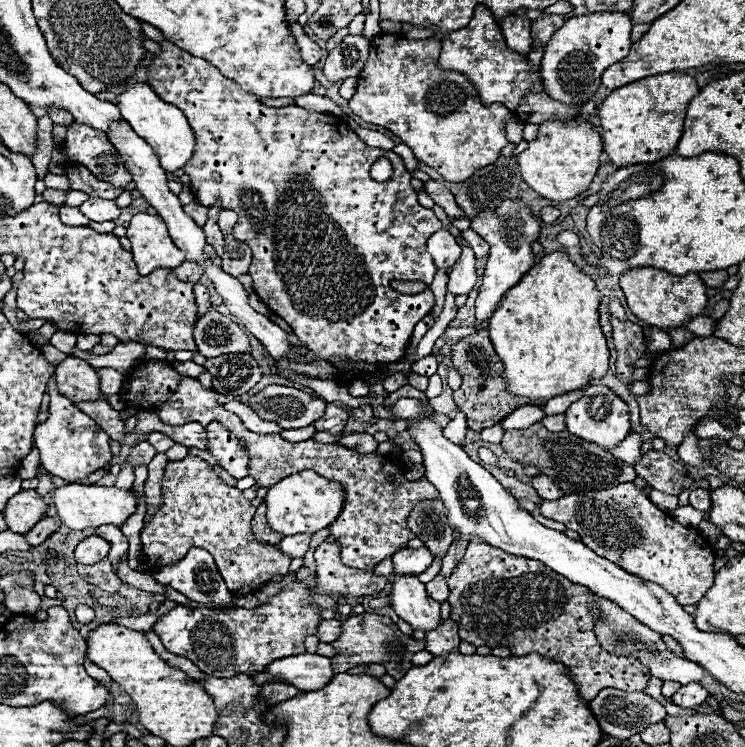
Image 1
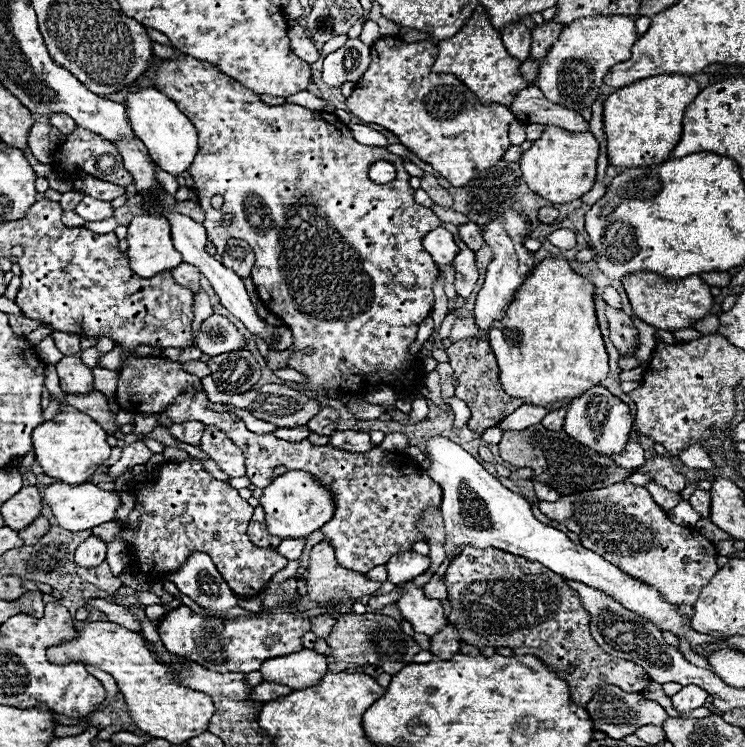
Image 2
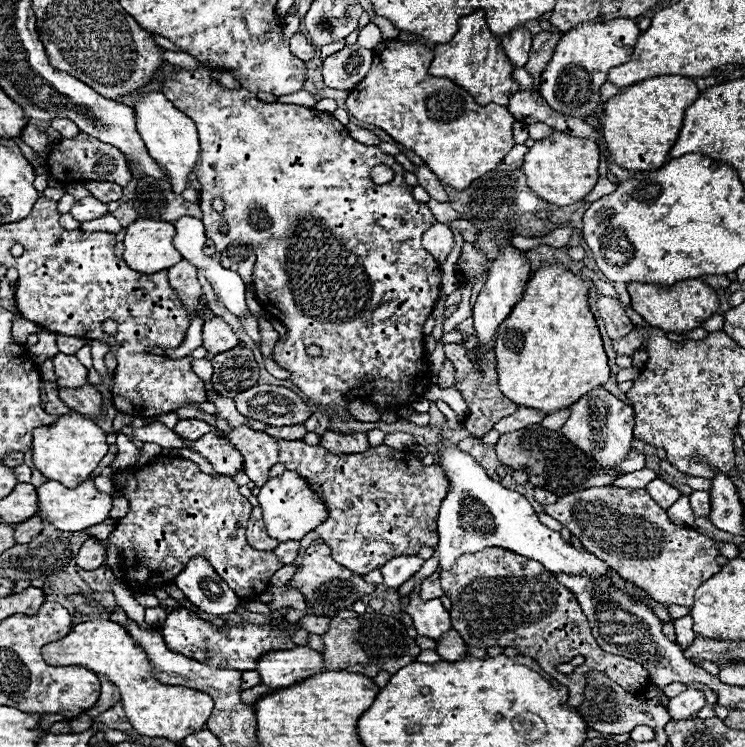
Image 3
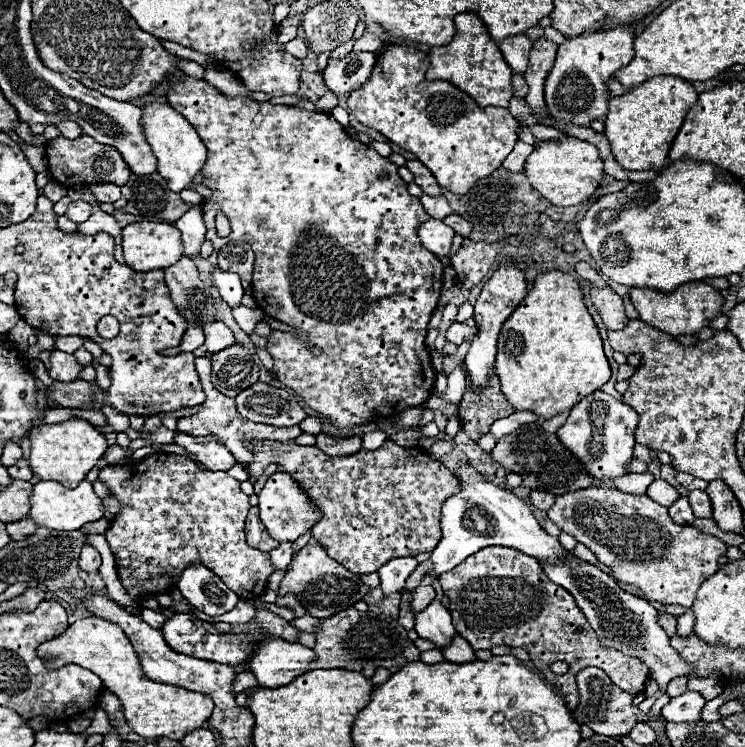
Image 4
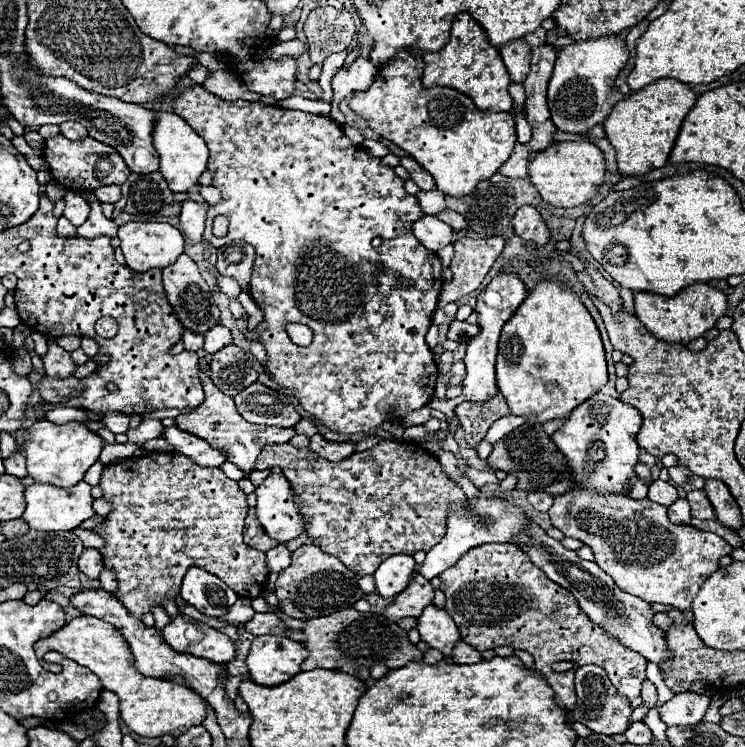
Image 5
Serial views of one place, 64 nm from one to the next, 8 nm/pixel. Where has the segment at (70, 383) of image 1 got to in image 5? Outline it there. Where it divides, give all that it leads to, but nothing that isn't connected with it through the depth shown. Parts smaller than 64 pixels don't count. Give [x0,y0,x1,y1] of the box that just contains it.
[42,342,76,378]

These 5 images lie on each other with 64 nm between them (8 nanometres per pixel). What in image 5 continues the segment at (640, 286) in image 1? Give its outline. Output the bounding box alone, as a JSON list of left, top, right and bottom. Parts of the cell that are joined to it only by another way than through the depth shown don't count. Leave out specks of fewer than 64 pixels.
[634,284,726,344]

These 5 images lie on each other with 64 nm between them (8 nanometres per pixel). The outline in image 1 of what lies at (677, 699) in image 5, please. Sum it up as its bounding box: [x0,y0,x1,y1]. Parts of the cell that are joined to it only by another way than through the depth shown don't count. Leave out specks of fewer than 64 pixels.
[672,682,710,708]

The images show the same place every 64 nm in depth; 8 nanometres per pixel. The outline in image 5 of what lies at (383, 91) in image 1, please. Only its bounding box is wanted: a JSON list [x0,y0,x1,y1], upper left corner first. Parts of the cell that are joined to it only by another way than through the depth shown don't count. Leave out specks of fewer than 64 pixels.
[348,50,516,196]

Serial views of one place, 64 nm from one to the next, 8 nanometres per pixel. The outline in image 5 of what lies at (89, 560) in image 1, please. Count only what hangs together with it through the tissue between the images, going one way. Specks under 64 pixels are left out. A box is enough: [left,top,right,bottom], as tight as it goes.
[78,548,102,578]

